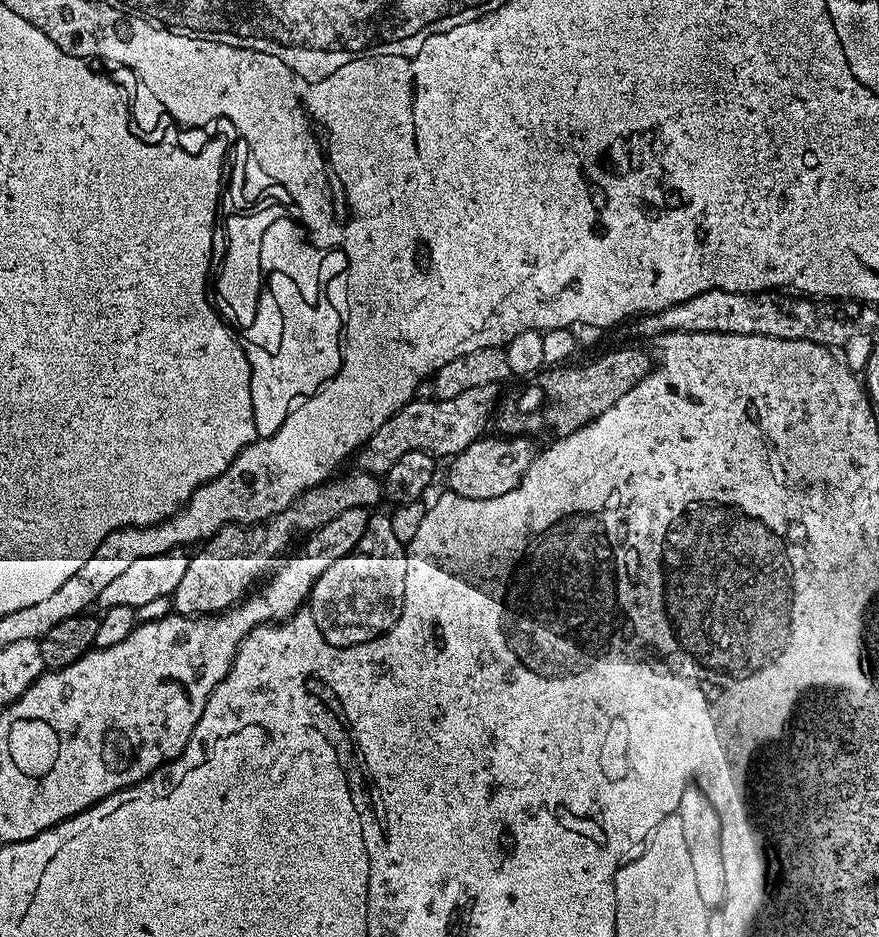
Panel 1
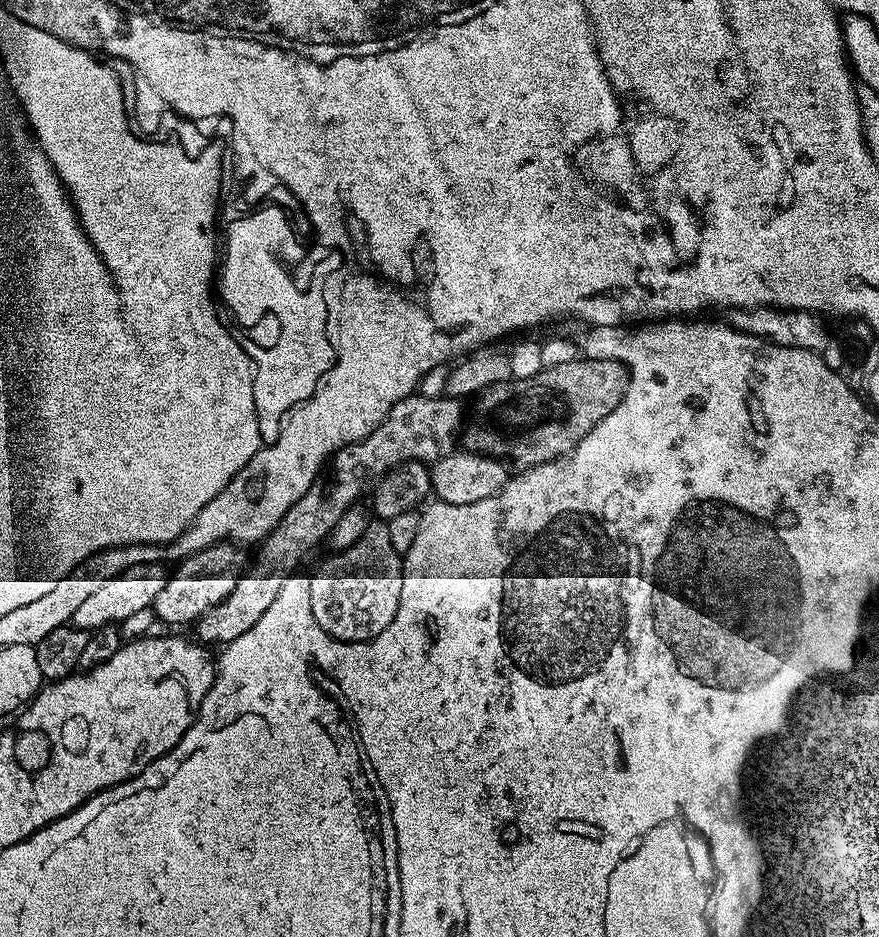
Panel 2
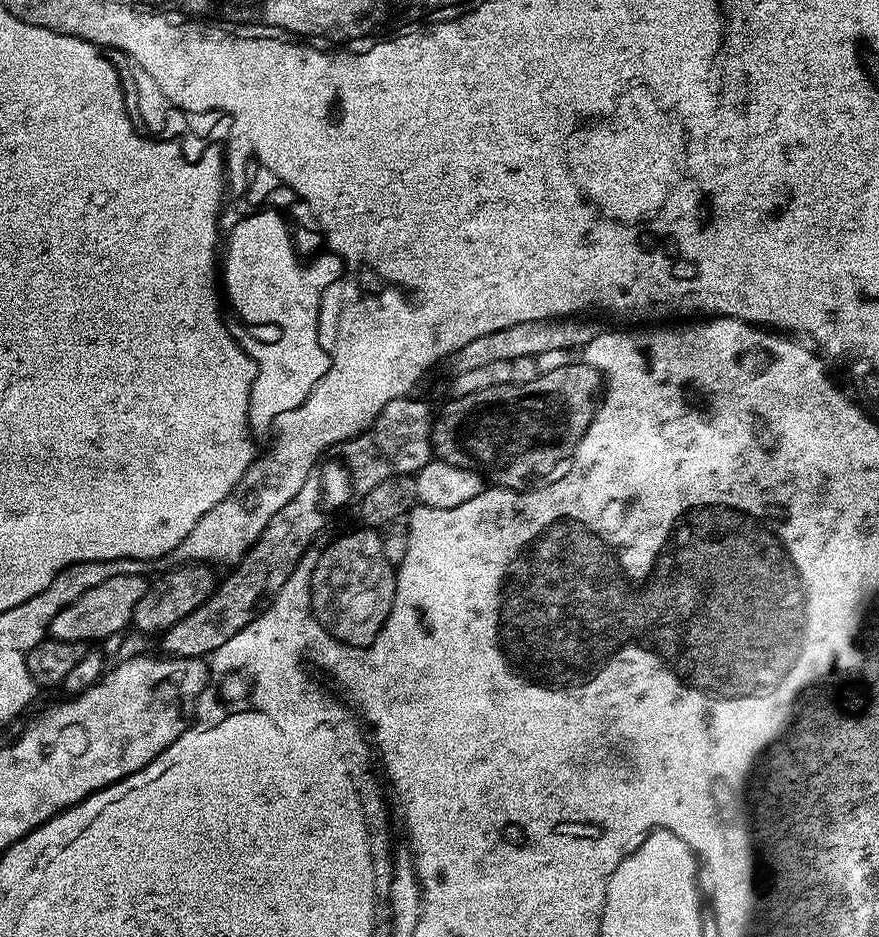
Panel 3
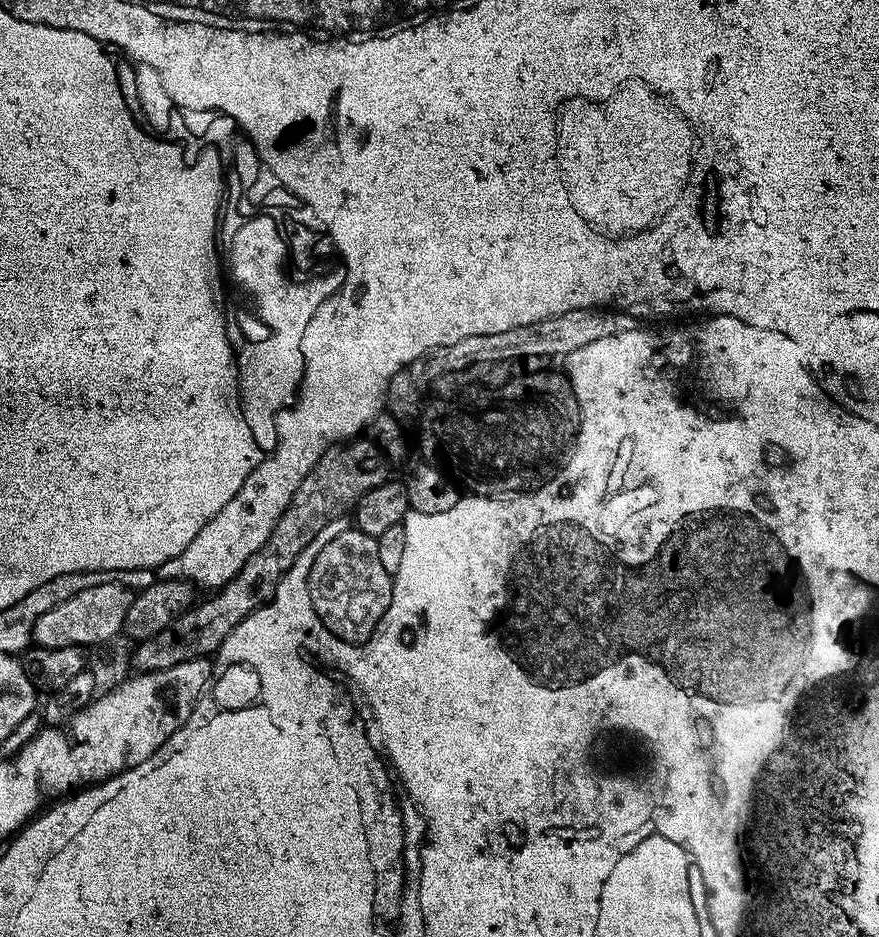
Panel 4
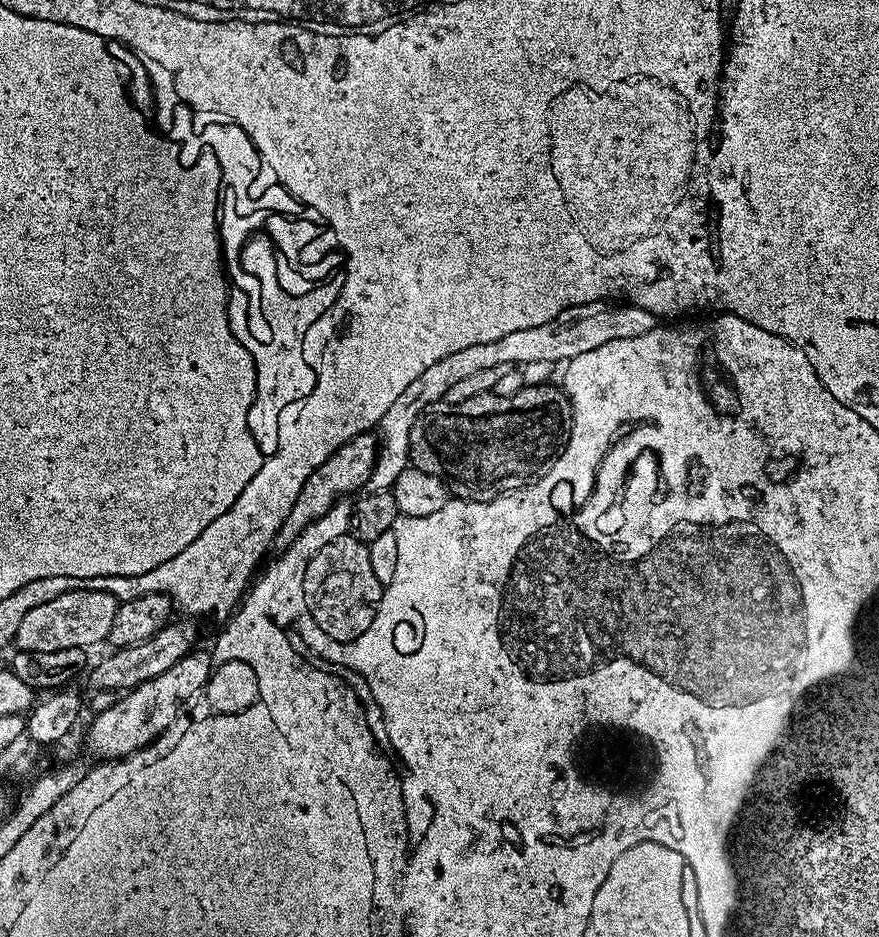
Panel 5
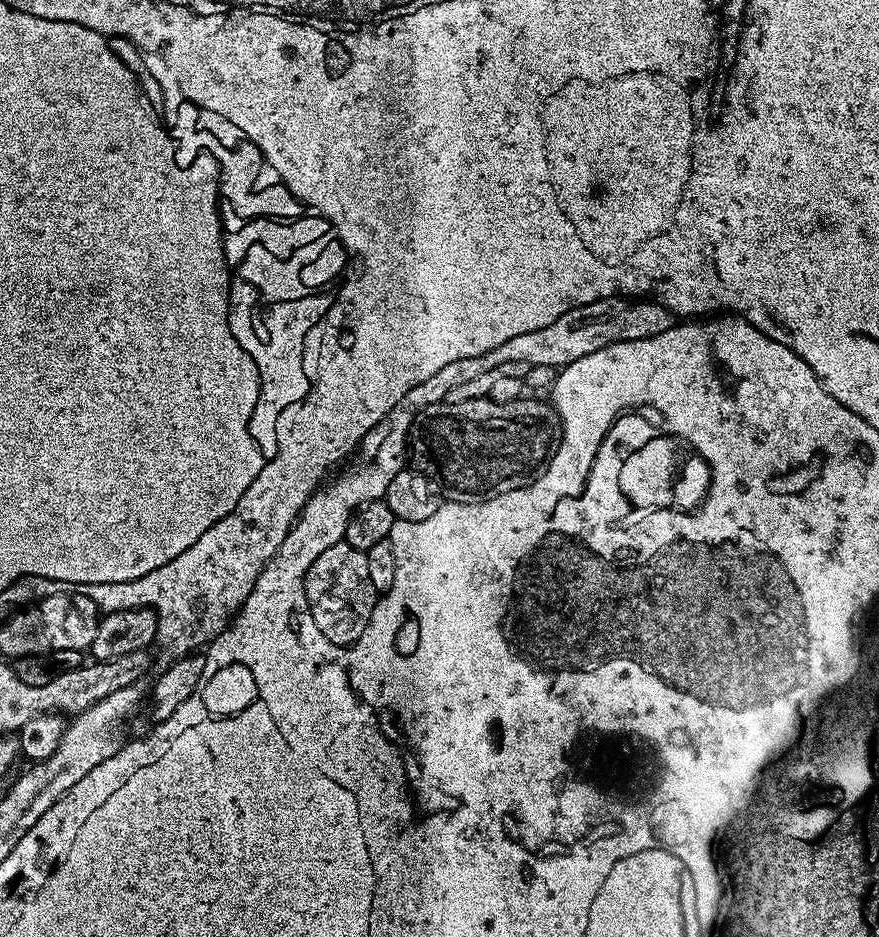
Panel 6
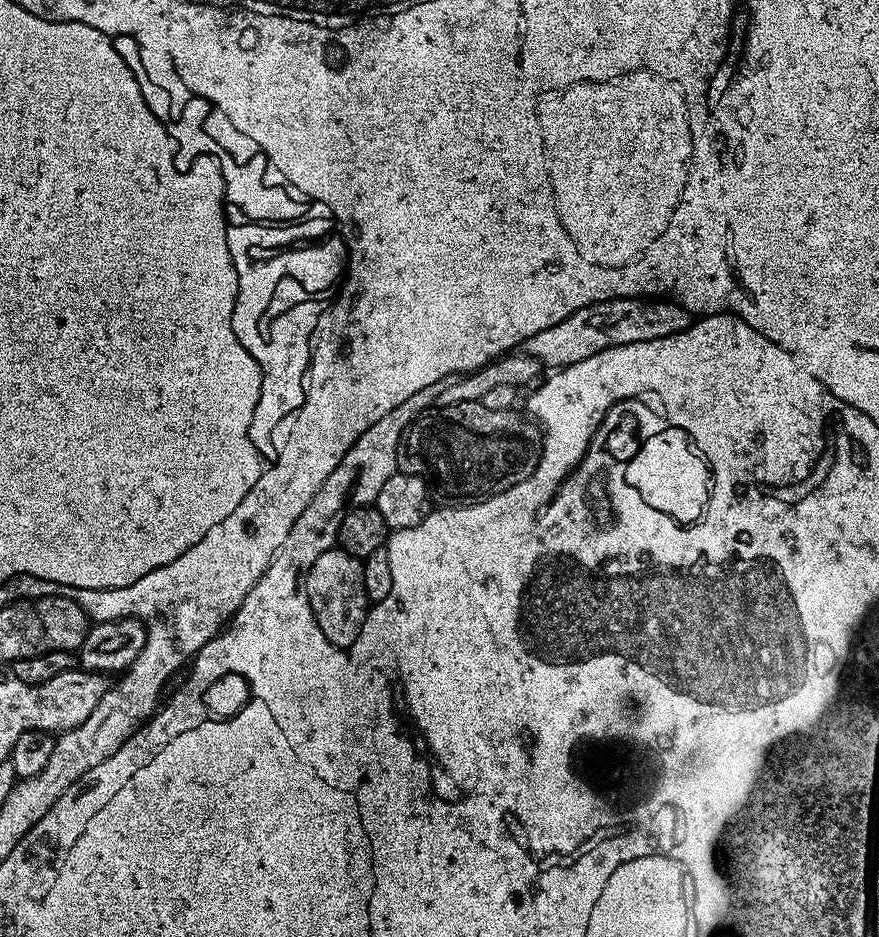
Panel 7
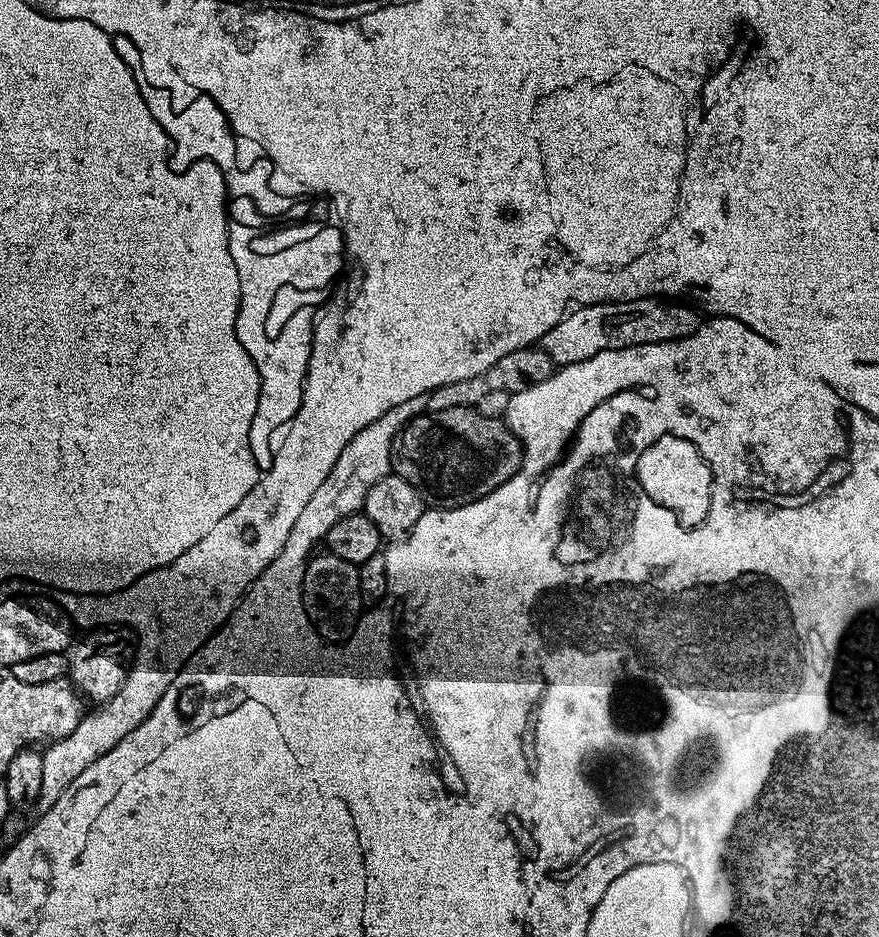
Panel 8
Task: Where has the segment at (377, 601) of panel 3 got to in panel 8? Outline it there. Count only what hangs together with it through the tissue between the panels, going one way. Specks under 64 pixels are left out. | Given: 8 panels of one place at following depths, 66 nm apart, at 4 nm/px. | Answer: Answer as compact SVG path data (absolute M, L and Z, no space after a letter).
M313 555L303 565L304 581L300 597L304 600L304 614L321 641L344 642L357 631L365 607L364 595L360 593L360 569L337 556L320 555Z

